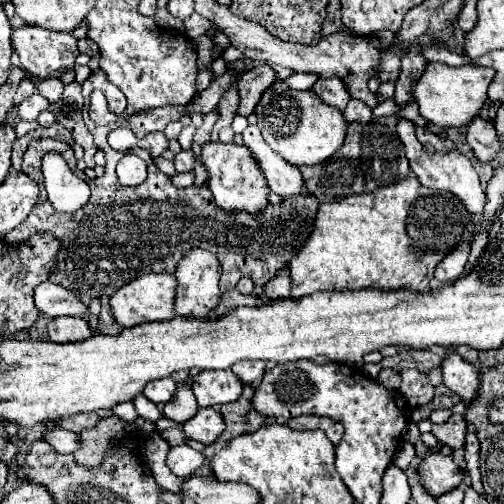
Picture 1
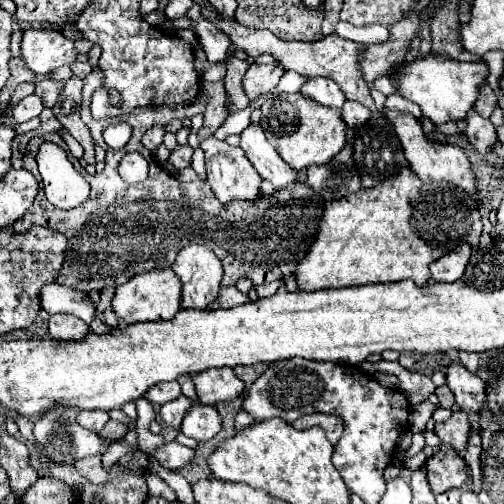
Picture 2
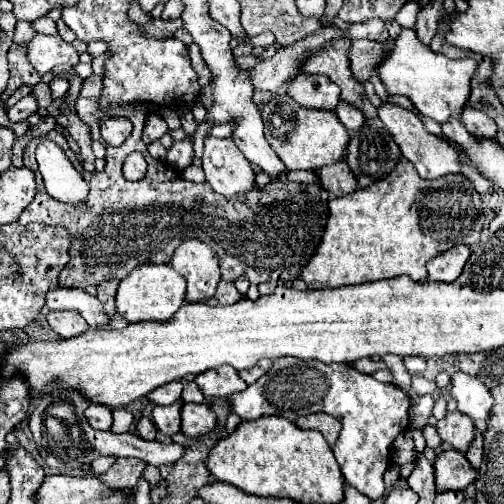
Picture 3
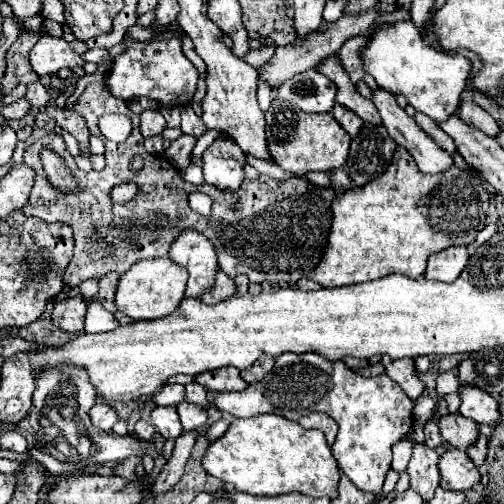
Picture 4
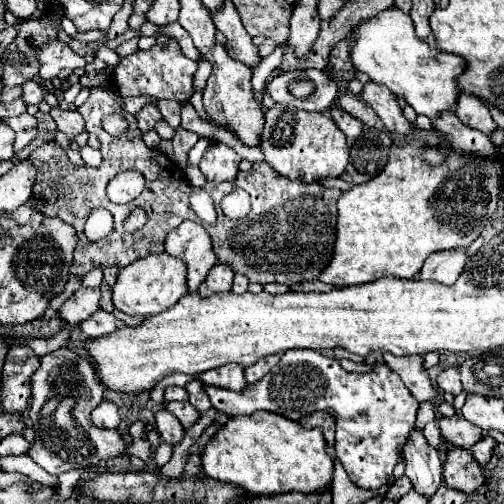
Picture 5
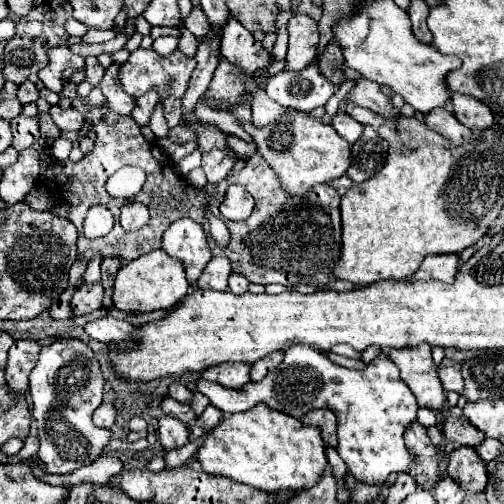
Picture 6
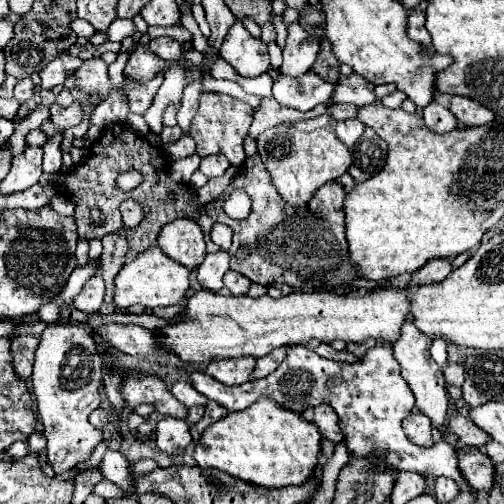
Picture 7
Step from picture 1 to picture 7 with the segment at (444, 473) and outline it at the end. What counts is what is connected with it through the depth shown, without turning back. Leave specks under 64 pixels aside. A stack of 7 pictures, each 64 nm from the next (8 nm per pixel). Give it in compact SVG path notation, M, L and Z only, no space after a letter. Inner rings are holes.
M460 448L456 452L456 458L458 458L458 470L472 490L488 492L492 488L494 464L492 460L488 460L488 456L484 456L476 448L472 448L470 452L464 452L464 448Z

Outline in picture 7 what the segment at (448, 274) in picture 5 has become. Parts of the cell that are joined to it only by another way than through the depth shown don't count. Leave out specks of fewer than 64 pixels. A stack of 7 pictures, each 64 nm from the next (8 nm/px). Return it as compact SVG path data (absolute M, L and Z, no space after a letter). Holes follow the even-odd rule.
M444 258L430 260L430 262L426 262L416 274L412 274L412 282L410 282L410 286L442 282L442 280L446 280L446 276L448 276L452 270L454 270L454 268L452 268L450 260L444 260Z

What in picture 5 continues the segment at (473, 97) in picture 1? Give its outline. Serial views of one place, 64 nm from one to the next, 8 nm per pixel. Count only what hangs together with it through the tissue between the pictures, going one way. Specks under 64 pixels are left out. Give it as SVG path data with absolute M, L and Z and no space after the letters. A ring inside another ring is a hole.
M388 8L380 16L366 20L354 32L350 58L358 72L370 76L372 82L388 86L402 96L418 114L436 120L442 112L452 110L460 96L458 78L466 70L466 60L456 54L442 52L424 44L416 32L412 18L398 8Z

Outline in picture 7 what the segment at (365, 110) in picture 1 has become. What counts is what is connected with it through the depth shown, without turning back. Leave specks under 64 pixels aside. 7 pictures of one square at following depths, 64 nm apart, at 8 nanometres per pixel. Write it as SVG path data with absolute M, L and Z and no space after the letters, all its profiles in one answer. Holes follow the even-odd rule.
M350 118L350 120L340 120L336 122L336 136L346 144L346 146L352 146L364 132L364 124L356 118Z

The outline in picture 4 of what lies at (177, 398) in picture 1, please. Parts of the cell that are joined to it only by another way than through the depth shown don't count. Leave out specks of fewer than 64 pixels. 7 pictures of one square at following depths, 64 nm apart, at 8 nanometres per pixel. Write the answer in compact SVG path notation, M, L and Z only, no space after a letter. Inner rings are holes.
M156 406L152 410L152 424L156 424L156 430L168 440L178 438L182 434L180 418L176 412L176 406Z

